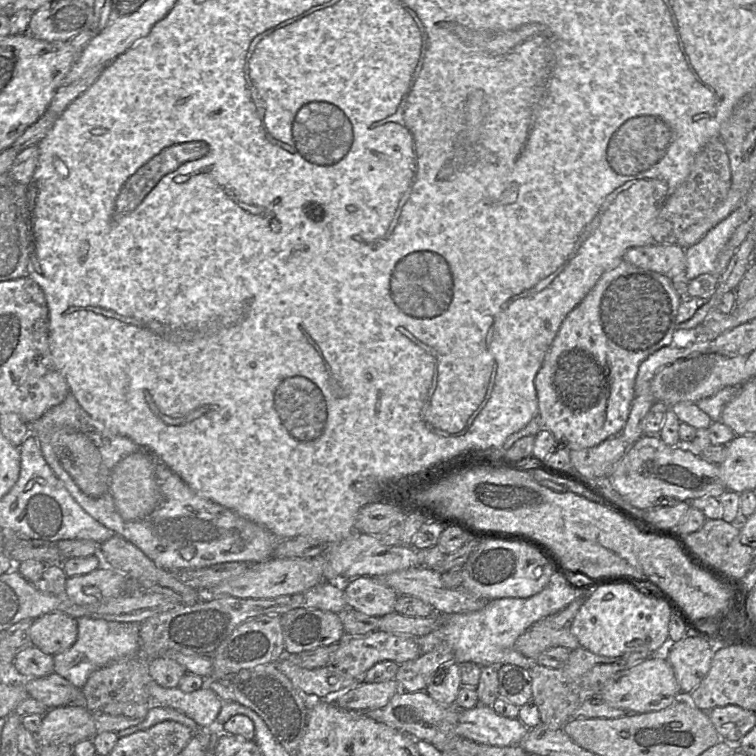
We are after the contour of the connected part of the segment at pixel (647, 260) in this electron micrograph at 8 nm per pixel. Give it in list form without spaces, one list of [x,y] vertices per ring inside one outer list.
[[[651,243],[631,247],[623,260],[637,267],[668,277],[681,298],[687,298],[689,280],[686,276],[685,250],[676,244]]]

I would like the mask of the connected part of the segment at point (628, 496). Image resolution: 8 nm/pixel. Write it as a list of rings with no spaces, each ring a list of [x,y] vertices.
[[[642,435],[609,474],[612,488],[629,504],[647,510],[661,504],[673,504],[695,498],[718,498],[725,490],[718,465],[709,463],[688,446],[669,446],[659,435]]]

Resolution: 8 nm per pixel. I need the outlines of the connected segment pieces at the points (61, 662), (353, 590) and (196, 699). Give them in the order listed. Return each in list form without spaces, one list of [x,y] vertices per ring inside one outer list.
[[[80,617],[77,619],[77,624],[76,642],[67,650],[53,655],[54,673],[62,676],[77,688],[82,689],[94,671],[112,662],[137,656],[141,623]]]
[[[358,576],[342,583],[347,605],[368,616],[395,612],[399,594],[382,578]]]
[[[150,682],[146,686],[152,704],[175,709],[194,720],[201,729],[213,729],[223,701],[209,687],[185,693],[175,688],[164,688]]]

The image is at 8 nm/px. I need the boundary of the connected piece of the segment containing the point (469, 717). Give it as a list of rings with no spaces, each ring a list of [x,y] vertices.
[[[478,704],[471,709],[460,709],[457,735],[491,746],[519,745],[529,728],[518,718],[497,714],[492,707]]]

